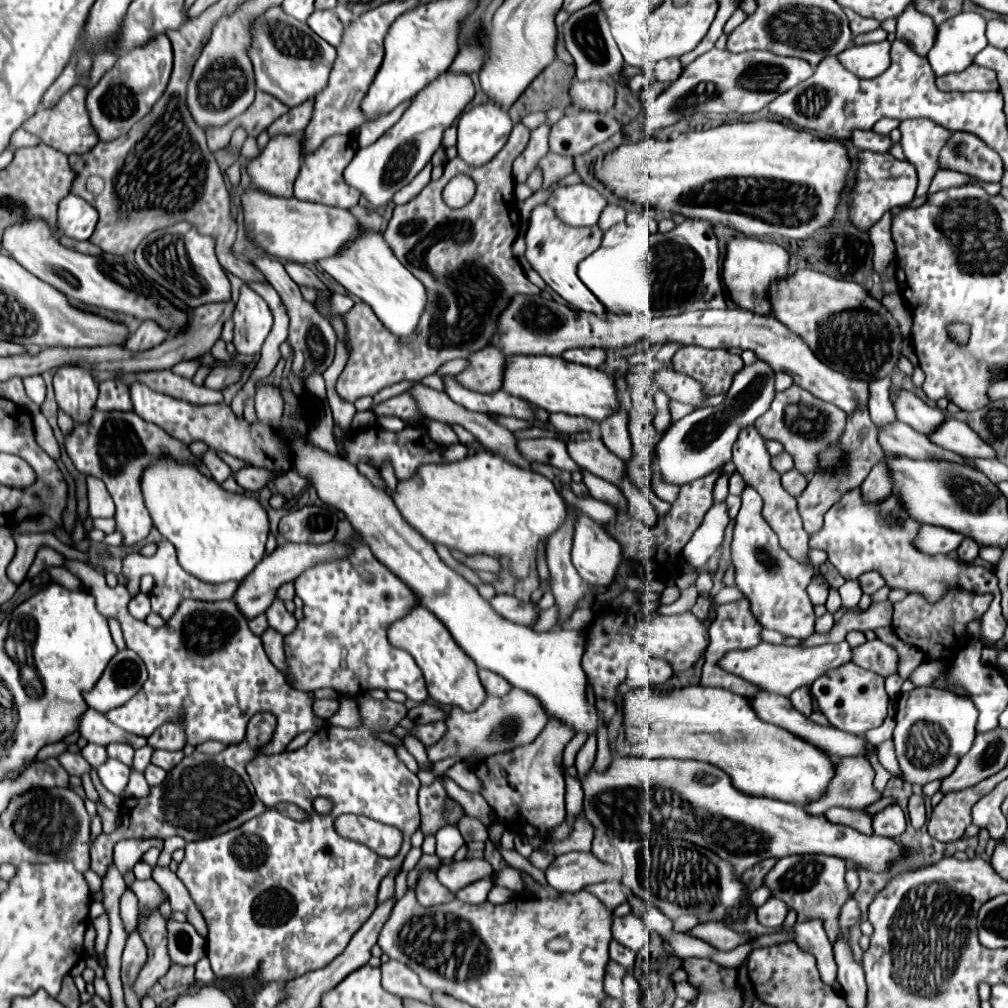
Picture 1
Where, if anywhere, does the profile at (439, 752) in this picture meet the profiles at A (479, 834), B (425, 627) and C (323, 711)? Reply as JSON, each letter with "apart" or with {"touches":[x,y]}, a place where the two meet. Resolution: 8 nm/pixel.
{"A":"apart","B":{"touches":[472,710]},"C":"apart"}

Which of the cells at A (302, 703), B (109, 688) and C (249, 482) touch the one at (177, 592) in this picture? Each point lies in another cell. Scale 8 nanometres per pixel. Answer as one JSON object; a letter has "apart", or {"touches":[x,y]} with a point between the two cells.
{"A":{"touches":[197,599]},"B":"apart","C":"apart"}

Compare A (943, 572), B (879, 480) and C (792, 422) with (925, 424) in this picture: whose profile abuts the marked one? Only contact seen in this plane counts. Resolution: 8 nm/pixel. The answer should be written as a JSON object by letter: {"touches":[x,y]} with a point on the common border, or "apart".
{"A":"apart","B":"apart","C":"apart"}

